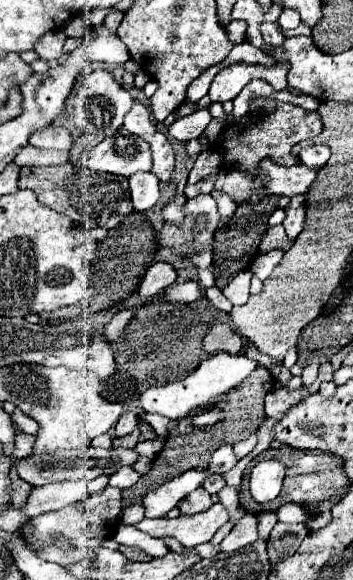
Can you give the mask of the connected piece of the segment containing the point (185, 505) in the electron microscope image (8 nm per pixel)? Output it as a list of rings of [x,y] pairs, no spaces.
[[[197,488],[193,490],[189,496],[185,496],[179,504],[179,510],[183,516],[189,516],[189,514],[197,514],[197,512],[205,512],[213,506],[211,502],[211,496],[209,492],[205,492],[203,488]]]

